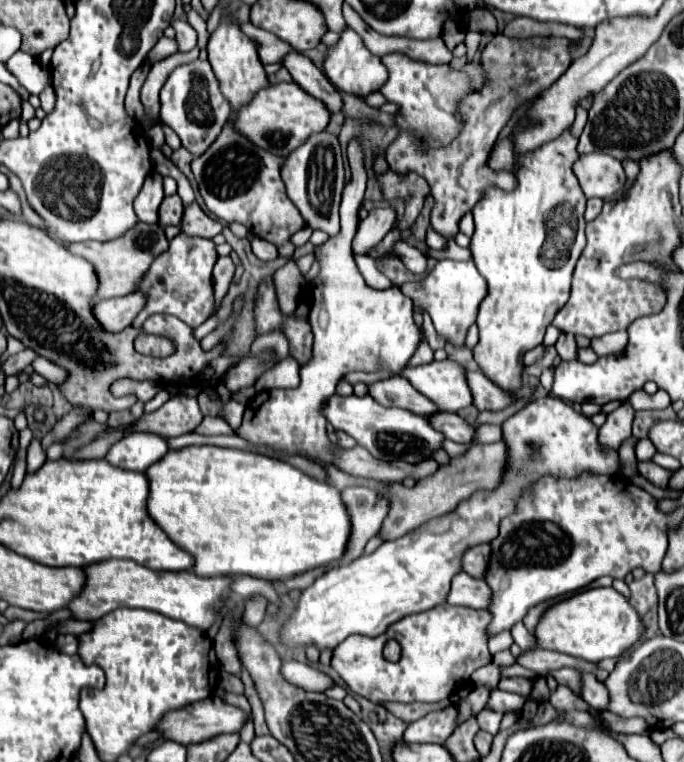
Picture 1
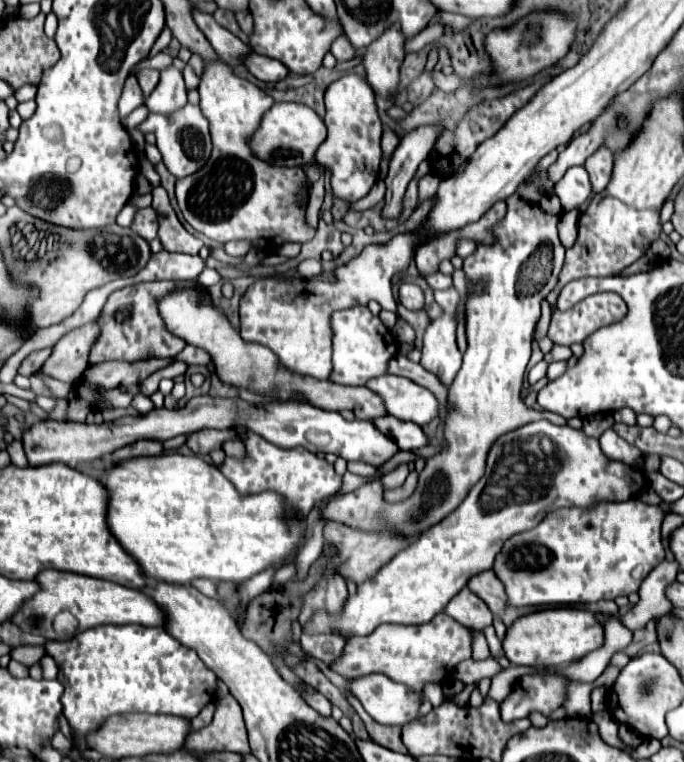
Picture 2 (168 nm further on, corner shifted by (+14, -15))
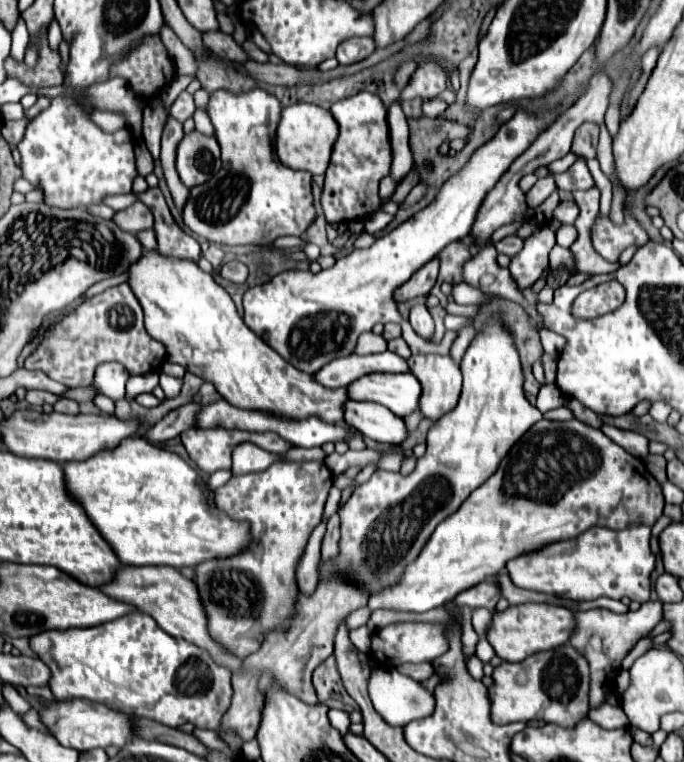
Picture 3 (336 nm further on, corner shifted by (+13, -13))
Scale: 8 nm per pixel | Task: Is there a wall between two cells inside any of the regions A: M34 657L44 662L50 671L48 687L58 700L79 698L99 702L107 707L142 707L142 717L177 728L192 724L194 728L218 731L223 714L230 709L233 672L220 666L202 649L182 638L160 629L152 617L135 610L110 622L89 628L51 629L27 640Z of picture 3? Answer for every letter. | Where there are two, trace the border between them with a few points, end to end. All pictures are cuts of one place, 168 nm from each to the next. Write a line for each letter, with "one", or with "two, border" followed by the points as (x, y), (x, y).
A: one

